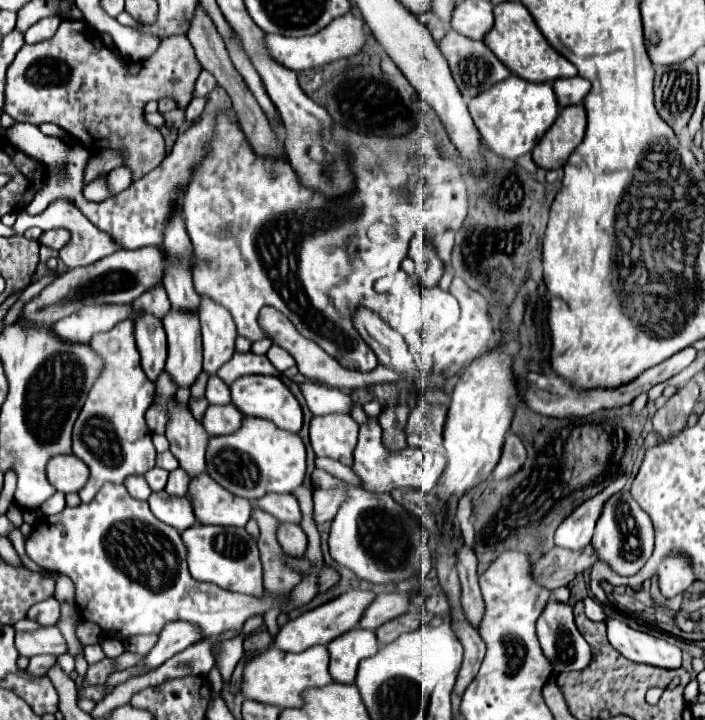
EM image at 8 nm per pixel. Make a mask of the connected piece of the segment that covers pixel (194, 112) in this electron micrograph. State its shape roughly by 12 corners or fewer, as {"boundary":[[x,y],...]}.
{"boundary":[[192,98],[184,112],[186,122],[194,122],[204,112],[206,100]]}

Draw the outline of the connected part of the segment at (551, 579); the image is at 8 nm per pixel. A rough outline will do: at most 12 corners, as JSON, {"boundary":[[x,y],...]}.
{"boundary":[[554,546],[532,560],[540,586],[570,584],[596,562],[592,546],[580,552]]}

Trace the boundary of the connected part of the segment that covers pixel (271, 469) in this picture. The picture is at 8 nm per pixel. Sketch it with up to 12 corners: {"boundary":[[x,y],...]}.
{"boundary":[[262,418],[210,438],[206,472],[258,500],[294,492],[306,448]]}

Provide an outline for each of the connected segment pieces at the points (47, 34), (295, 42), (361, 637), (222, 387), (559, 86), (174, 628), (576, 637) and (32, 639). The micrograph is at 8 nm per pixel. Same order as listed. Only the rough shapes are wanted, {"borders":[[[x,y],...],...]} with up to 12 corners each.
{"borders":[[[48,16],[28,28],[26,44],[50,40],[62,20]],[[350,12],[314,36],[266,34],[264,48],[288,70],[354,56],[366,24]],[[354,628],[328,644],[330,676],[354,684],[360,660],[380,644]],[[216,376],[208,380],[206,400],[230,404],[230,388]],[[586,78],[552,82],[558,104],[580,104],[590,92]],[[190,622],[164,626],[140,668],[158,668],[176,652],[202,640]],[[550,598],[536,622],[554,674],[592,658],[568,602]],[[56,626],[18,632],[20,656],[64,654],[66,642]]]}

